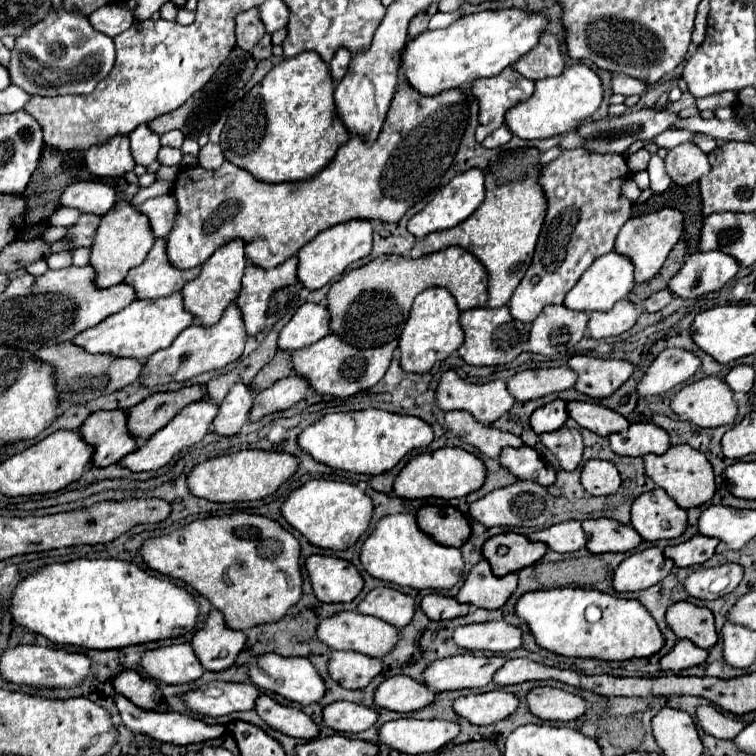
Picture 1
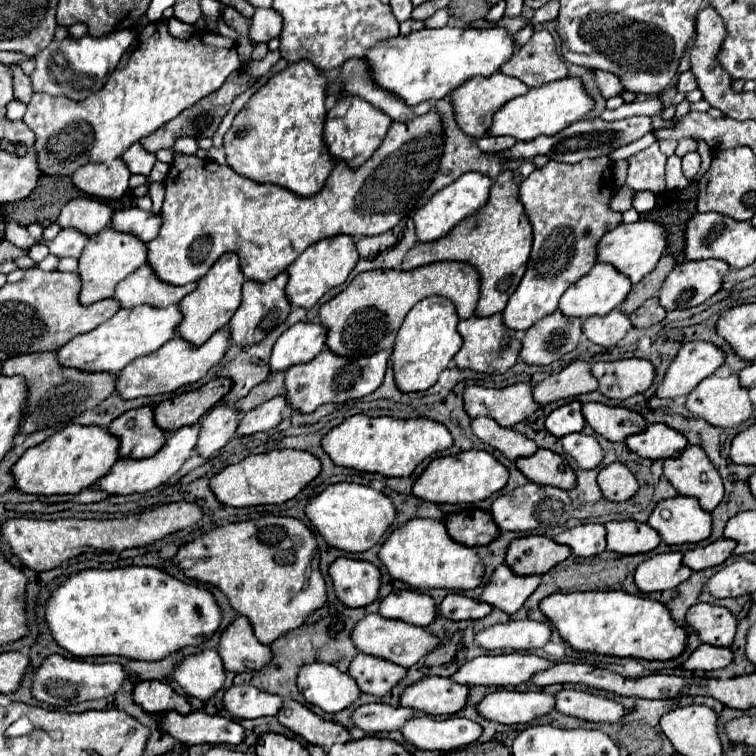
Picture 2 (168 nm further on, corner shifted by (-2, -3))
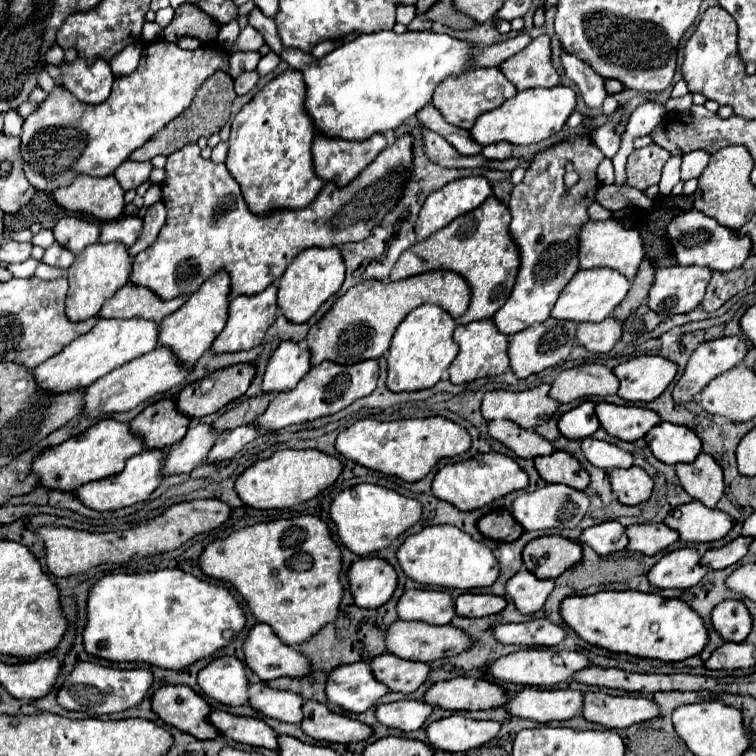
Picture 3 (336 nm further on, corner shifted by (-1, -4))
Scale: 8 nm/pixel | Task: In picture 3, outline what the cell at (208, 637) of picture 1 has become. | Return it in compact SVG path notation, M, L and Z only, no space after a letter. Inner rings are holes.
M256 622L250 628L242 650L246 666L264 682L280 676L300 678L310 670L310 664L304 660L304 656L300 656L296 648L282 644L268 624Z

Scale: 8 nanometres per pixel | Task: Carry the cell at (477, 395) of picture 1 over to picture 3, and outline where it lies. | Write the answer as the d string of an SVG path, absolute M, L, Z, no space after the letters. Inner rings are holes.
M542 384L532 390L524 392L510 392L510 390L492 390L484 394L482 400L482 416L486 420L512 420L520 428L534 428L542 420L548 420L556 408L558 402L554 402L548 396L550 386Z

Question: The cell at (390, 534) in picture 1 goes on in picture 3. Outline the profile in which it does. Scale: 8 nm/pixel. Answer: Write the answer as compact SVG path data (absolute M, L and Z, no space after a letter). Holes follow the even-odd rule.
M426 526L420 532L408 536L398 552L396 560L402 568L402 572L420 584L432 584L440 588L460 588L460 590L472 590L472 588L486 588L492 586L494 580L500 574L500 566L482 542L474 540L470 534L458 530L456 526Z

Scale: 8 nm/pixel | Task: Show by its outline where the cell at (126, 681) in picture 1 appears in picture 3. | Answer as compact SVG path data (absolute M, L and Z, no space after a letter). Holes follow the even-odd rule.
M162 686L152 694L150 700L152 712L158 718L180 732L192 734L200 740L216 738L218 732L208 724L206 716L210 706L204 702L200 694L196 694L188 686Z

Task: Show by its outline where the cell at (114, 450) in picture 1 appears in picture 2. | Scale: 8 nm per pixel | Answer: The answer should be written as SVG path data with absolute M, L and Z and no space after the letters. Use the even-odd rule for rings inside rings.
M149 405L123 413L109 425L109 431L121 439L121 457L131 459L151 457L167 439L167 433L155 425L153 407Z

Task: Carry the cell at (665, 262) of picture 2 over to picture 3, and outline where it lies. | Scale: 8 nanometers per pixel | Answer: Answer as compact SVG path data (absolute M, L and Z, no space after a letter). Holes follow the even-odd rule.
M644 260L644 264L640 264L640 272L636 274L636 280L630 286L628 296L624 298L624 304L620 304L620 308L616 308L616 312L612 312L616 320L626 320L640 304L646 304L654 274L656 274L656 270L654 270L652 262Z

